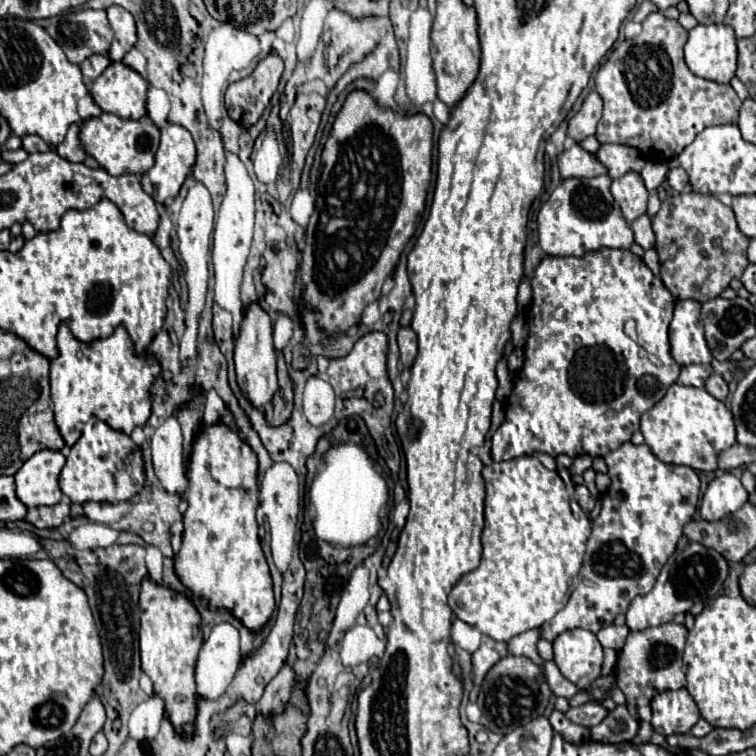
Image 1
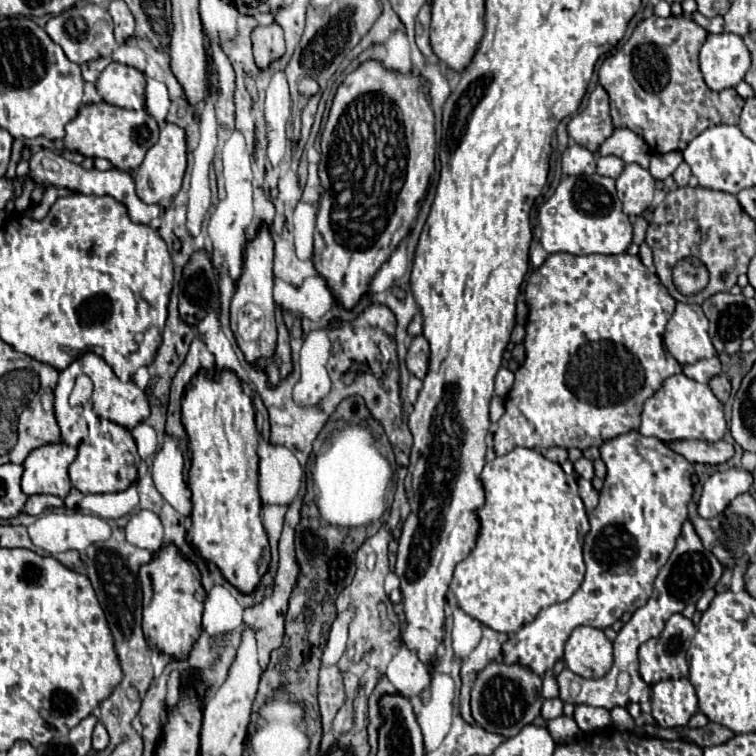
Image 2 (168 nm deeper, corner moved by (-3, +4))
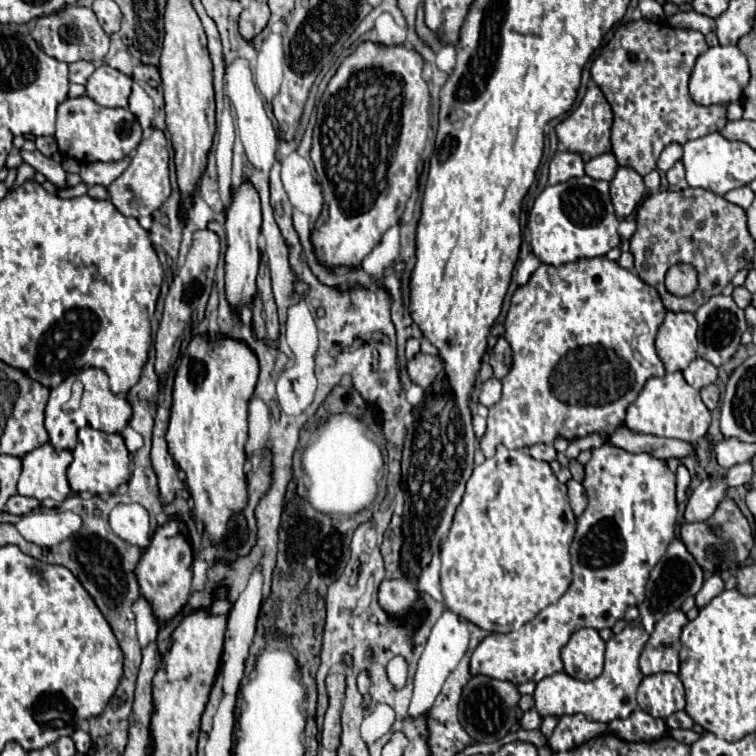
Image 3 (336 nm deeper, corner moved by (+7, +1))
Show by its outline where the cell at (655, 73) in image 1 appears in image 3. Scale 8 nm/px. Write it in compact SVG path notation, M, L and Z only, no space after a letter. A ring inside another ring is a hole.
M645 18L637 22L623 24L615 30L613 38L605 44L599 56L591 64L591 78L605 94L607 102L613 108L615 122L611 128L611 142L613 154L619 166L629 166L641 176L649 174L657 166L657 158L661 150L671 144L679 142L685 144L689 140L701 138L709 132L719 132L727 124L725 106L699 106L689 98L689 76L693 70L693 62L707 50L705 36L691 28L671 28L657 22L649 22Z

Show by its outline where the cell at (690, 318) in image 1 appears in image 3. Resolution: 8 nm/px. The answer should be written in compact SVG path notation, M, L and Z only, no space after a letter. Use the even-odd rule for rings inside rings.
M667 312L657 332L657 354L667 372L685 370L697 358L697 320L691 312Z

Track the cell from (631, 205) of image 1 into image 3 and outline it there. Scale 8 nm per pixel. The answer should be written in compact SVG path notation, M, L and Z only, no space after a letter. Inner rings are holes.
M621 166L611 180L611 200L615 206L615 214L619 220L631 216L645 196L645 184L643 178L627 166Z

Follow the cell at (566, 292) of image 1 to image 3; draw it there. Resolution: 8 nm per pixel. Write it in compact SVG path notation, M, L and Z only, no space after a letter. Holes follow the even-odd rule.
M607 256L569 262L569 266L539 266L533 272L533 276L529 278L529 282L525 286L517 288L517 292L513 294L511 308L509 308L507 318L505 318L505 340L509 342L511 352L513 352L513 366L511 366L509 374L501 380L503 382L501 400L493 408L489 408L487 432L483 434L483 438L479 442L485 458L491 458L495 454L497 444L505 444L507 448L527 448L527 446L533 446L533 444L539 444L539 442L553 444L553 440L557 436L565 436L567 440L575 440L575 438L587 436L591 432L597 432L601 436L609 436L625 420L627 406L639 396L647 378L665 374L663 362L659 360L659 356L655 352L655 334L665 320L665 312L667 310L665 310L657 290L647 286L637 274L631 274L629 270L621 268L617 262L609 260Z

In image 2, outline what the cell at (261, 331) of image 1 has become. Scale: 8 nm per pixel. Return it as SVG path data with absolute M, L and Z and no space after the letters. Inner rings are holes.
M261 225L257 237L247 243L243 273L237 281L235 295L231 301L231 329L247 363L263 363L269 361L271 355L275 355L277 325L273 303L273 239L267 225Z

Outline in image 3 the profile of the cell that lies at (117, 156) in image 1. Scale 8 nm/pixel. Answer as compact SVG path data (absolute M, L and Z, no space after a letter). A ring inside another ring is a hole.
M79 96L79 98L67 98L57 106L57 132L55 132L57 146L63 156L75 158L77 162L117 162L125 156L129 156L137 144L141 142L141 126L137 118L131 114L131 110L125 108L105 108L99 106L95 100L89 96Z

